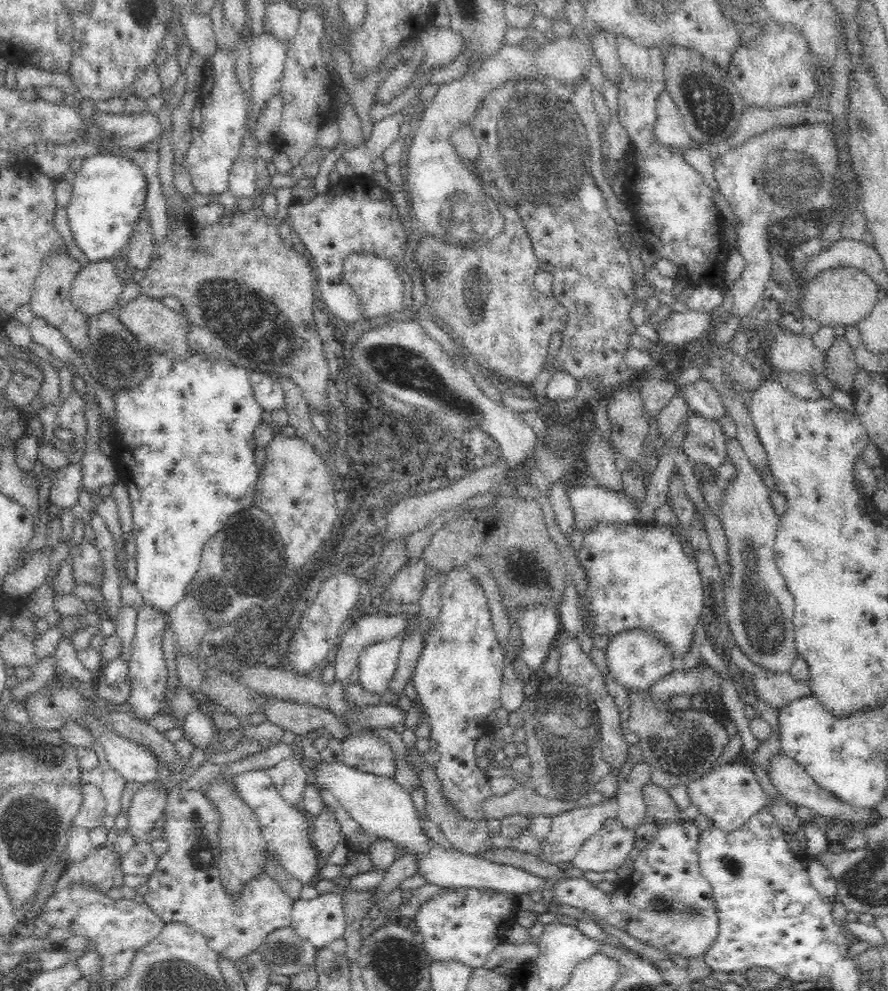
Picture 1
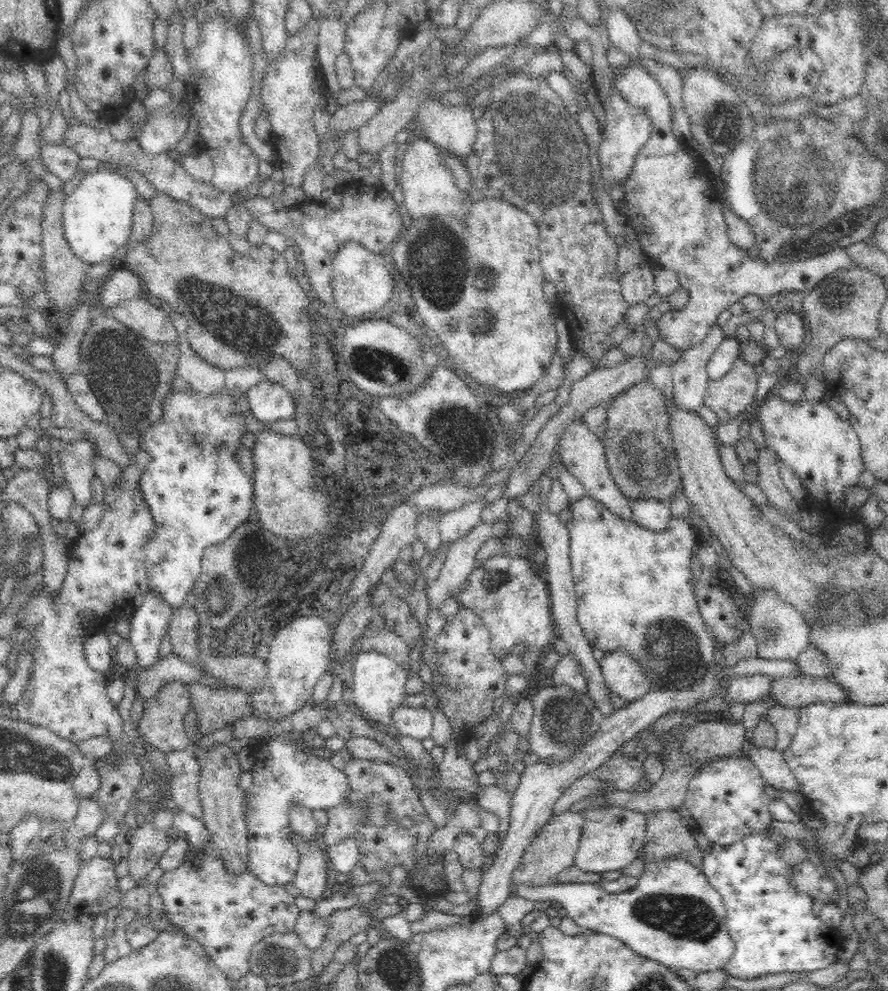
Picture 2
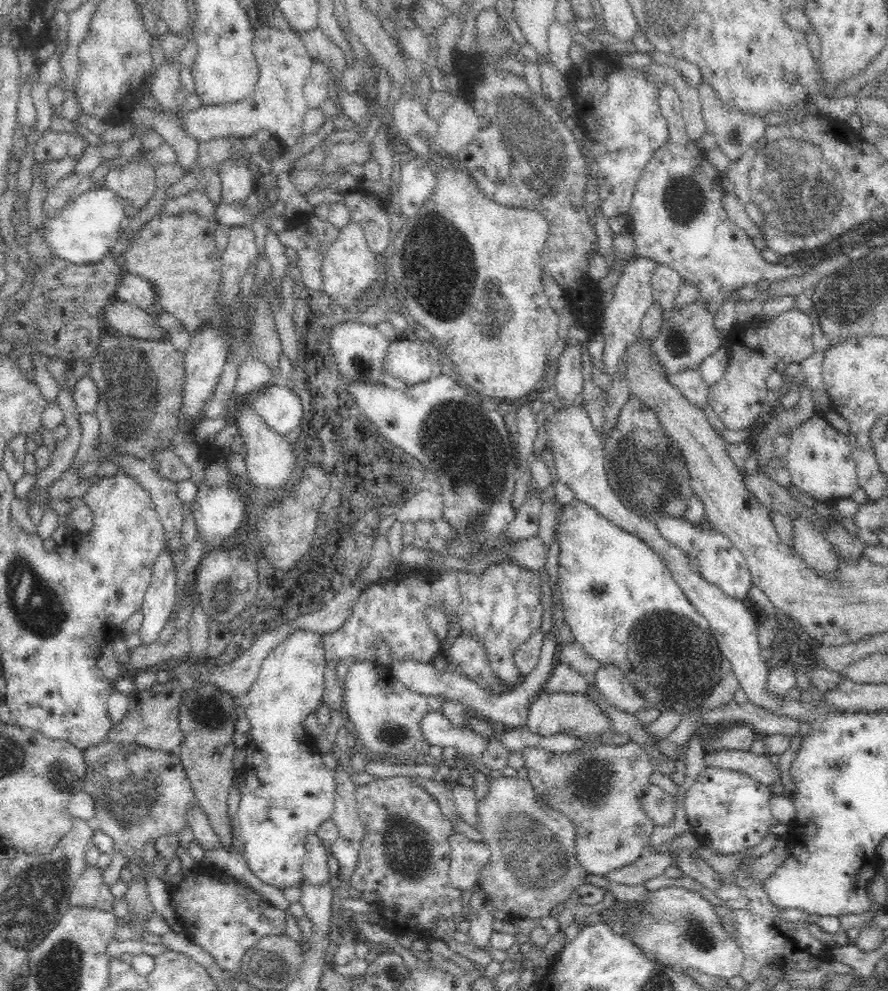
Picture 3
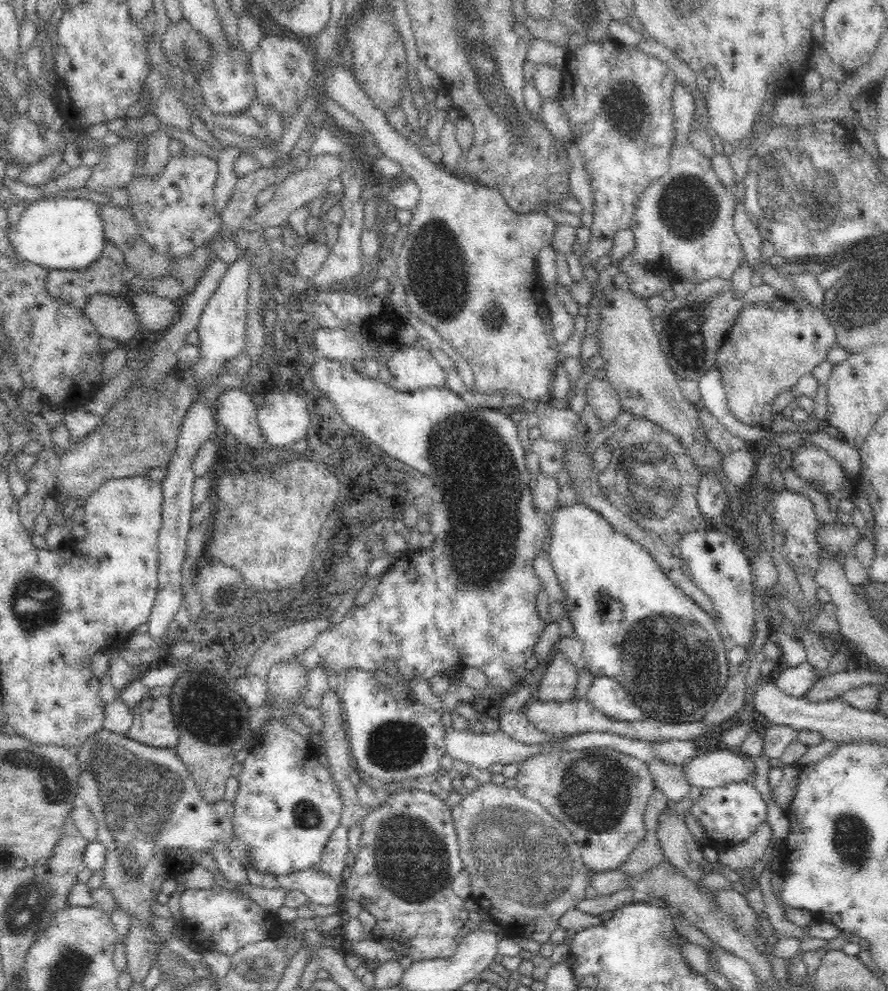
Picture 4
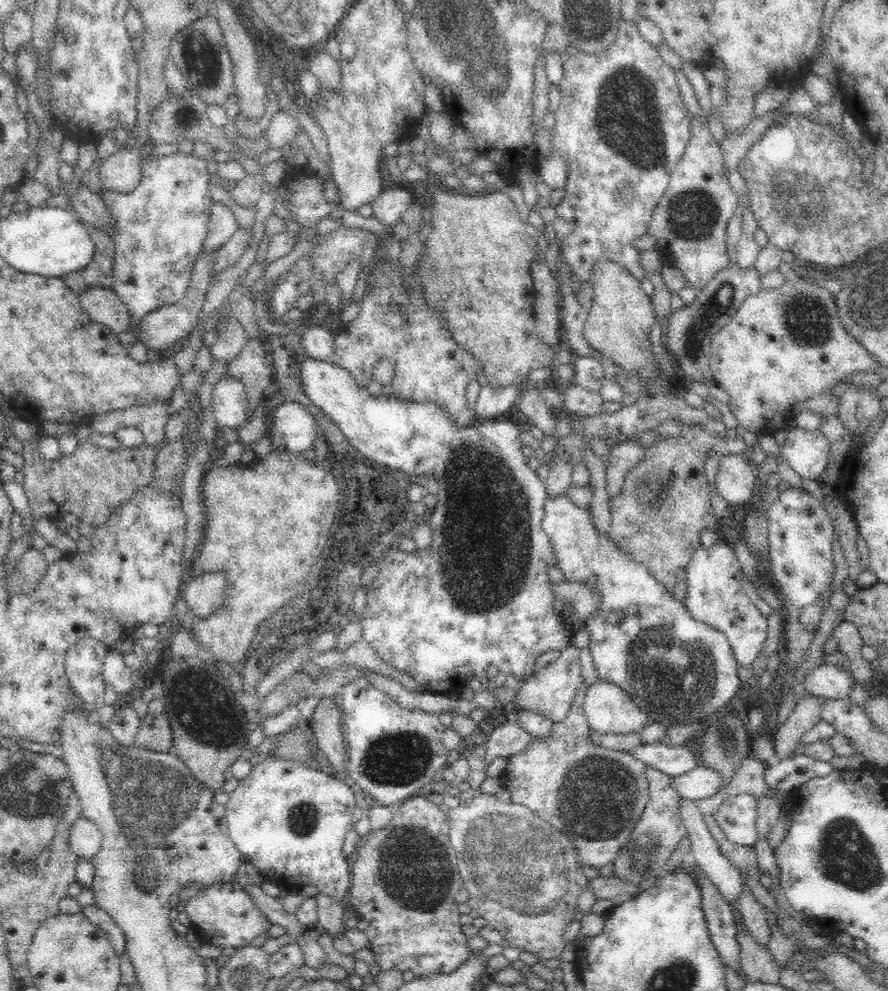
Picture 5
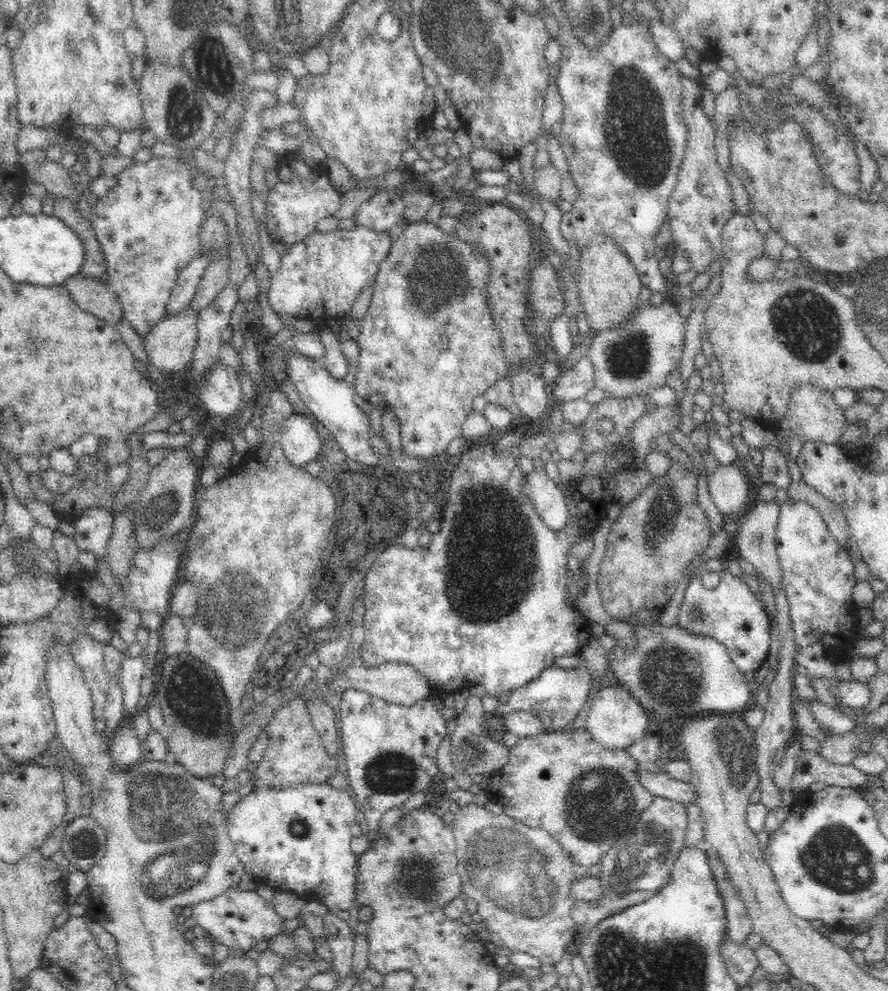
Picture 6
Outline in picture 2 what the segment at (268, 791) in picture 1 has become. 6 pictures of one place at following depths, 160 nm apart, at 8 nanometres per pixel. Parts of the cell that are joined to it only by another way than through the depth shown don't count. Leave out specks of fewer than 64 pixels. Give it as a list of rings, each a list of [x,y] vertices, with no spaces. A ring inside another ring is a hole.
[[[294,834],[294,840],[300,847],[300,868],[294,878],[294,887],[300,891],[300,896],[314,901],[314,905],[324,898],[327,883],[326,855],[319,848],[307,848],[298,834]]]

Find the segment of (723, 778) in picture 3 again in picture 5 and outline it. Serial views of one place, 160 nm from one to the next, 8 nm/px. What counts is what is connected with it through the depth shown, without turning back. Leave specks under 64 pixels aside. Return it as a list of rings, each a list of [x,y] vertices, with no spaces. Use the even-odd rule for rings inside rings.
[[[748,794],[731,796],[714,814],[726,838],[737,846],[753,846],[758,841],[757,799]]]

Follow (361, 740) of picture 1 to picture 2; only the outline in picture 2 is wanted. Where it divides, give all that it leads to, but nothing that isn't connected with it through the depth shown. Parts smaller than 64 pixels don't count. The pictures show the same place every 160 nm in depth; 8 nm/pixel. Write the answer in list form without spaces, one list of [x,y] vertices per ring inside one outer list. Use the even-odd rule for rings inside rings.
[[[353,758],[343,770],[348,779],[349,788],[354,792],[354,800],[361,812],[359,831],[355,835],[355,842],[359,849],[359,860],[356,867],[348,874],[350,886],[359,888],[371,883],[378,883],[380,887],[391,884],[391,872],[402,867],[408,875],[410,887],[426,900],[432,896],[440,898],[449,890],[448,880],[444,874],[446,852],[436,857],[430,855],[430,840],[437,827],[428,817],[422,801],[420,790],[416,788],[404,769],[384,761],[366,761]],[[379,798],[385,804],[385,818],[387,825],[375,826],[370,821],[370,806],[372,800]],[[439,876],[446,880],[443,888],[439,888]]]

